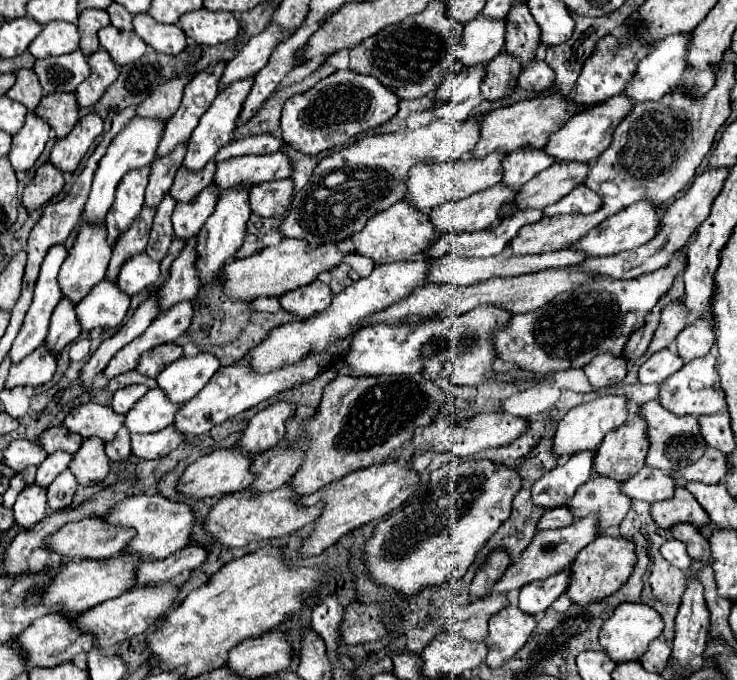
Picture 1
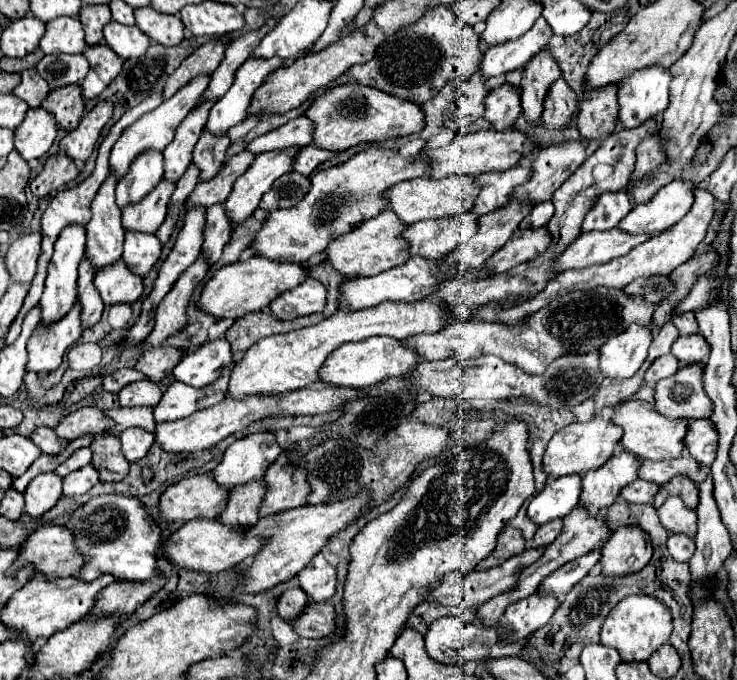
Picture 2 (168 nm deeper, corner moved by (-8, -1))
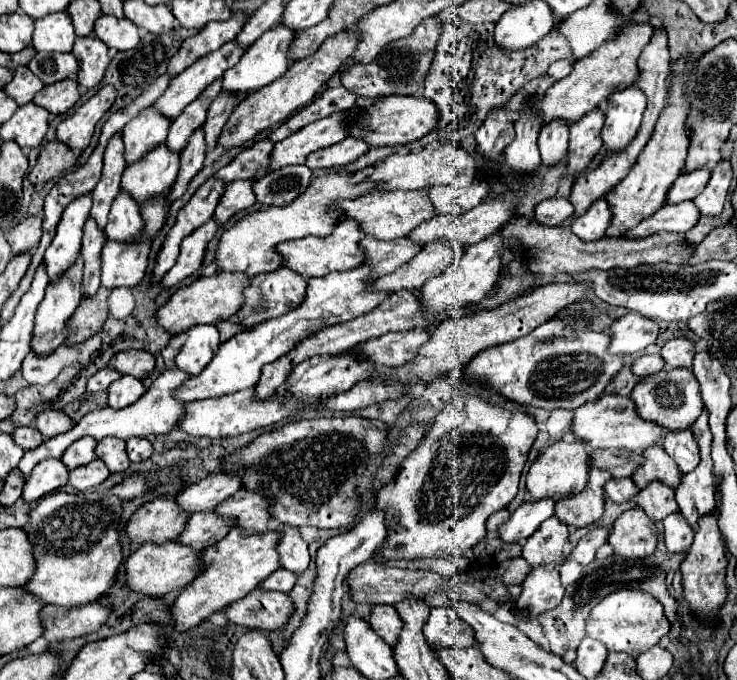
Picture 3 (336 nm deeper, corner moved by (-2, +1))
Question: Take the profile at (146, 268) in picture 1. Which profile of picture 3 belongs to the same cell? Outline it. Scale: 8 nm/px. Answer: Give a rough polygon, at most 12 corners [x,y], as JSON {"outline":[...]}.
{"outline":[[126,193],[112,203],[106,235],[138,241],[140,205]]}

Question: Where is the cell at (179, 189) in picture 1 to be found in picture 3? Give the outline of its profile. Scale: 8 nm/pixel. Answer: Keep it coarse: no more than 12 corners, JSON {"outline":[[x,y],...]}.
{"outline":[[220,93],[210,105],[204,133],[216,147],[224,123],[244,97]]}

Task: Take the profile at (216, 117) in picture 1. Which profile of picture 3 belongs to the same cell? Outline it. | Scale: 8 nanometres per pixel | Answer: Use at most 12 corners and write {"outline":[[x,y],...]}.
{"outline":[[266,31],[224,73],[230,93],[250,93],[288,71],[294,33]]}

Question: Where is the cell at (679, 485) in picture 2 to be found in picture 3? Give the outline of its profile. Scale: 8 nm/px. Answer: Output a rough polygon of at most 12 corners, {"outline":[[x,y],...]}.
{"outline":[[664,447],[642,453],[632,475],[640,489],[650,481],[678,487],[682,473]]}

